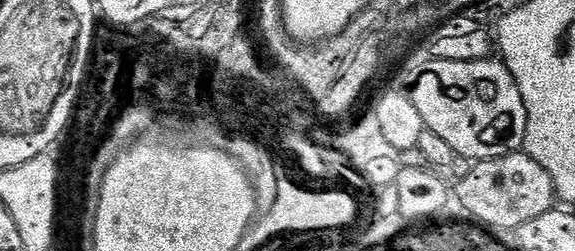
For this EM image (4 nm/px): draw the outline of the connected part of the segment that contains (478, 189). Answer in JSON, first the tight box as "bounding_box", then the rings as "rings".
{"bounding_box":[453,151,557,231],"rings":[[[526,151],[476,161],[470,168],[459,186],[456,189],[454,186],[453,193],[459,196],[460,207],[471,216],[468,218],[488,230],[517,231],[525,223],[533,223],[533,219],[556,208],[557,194],[549,171]]]}

